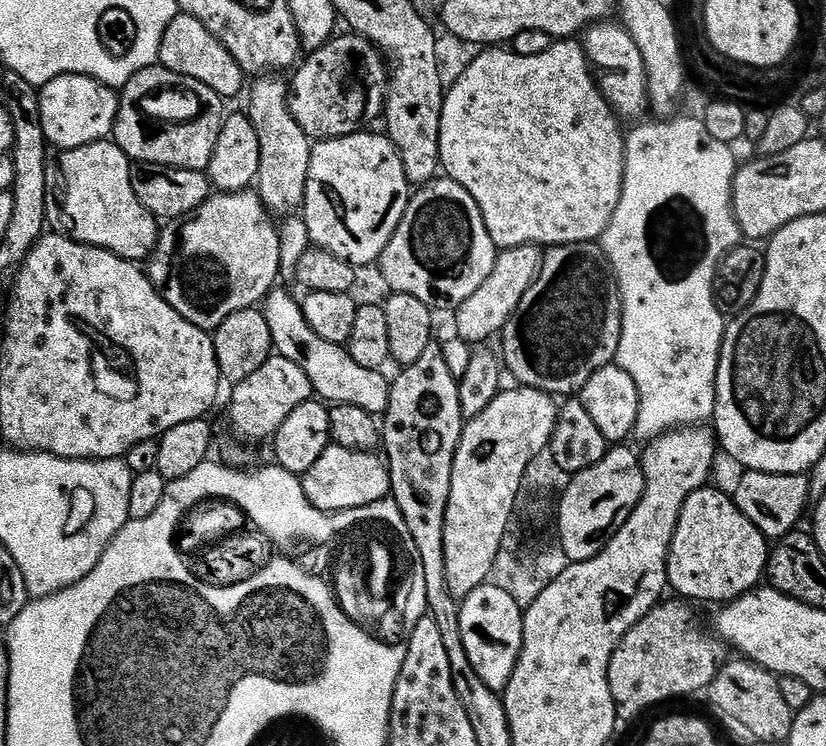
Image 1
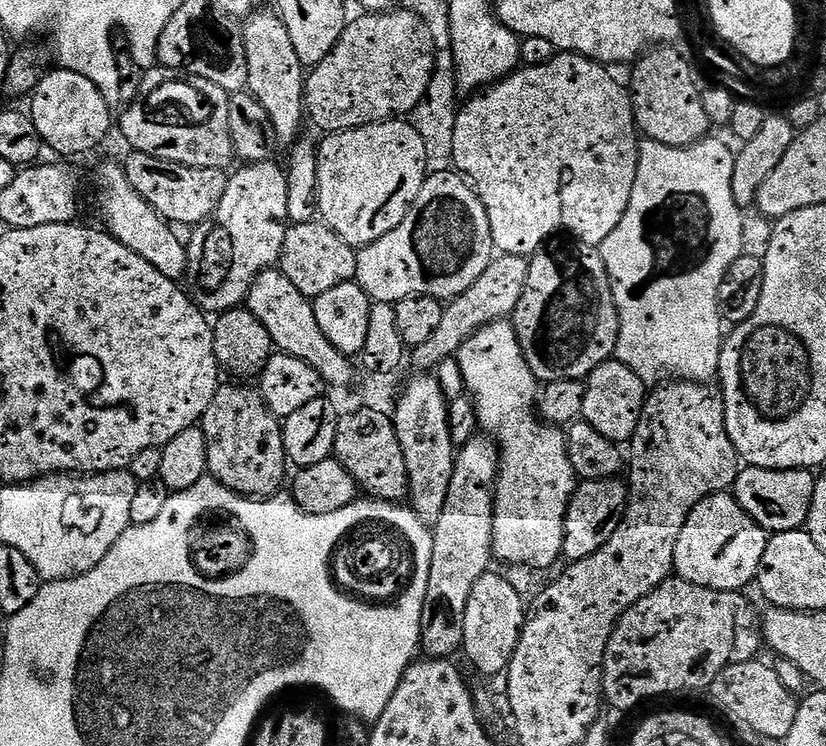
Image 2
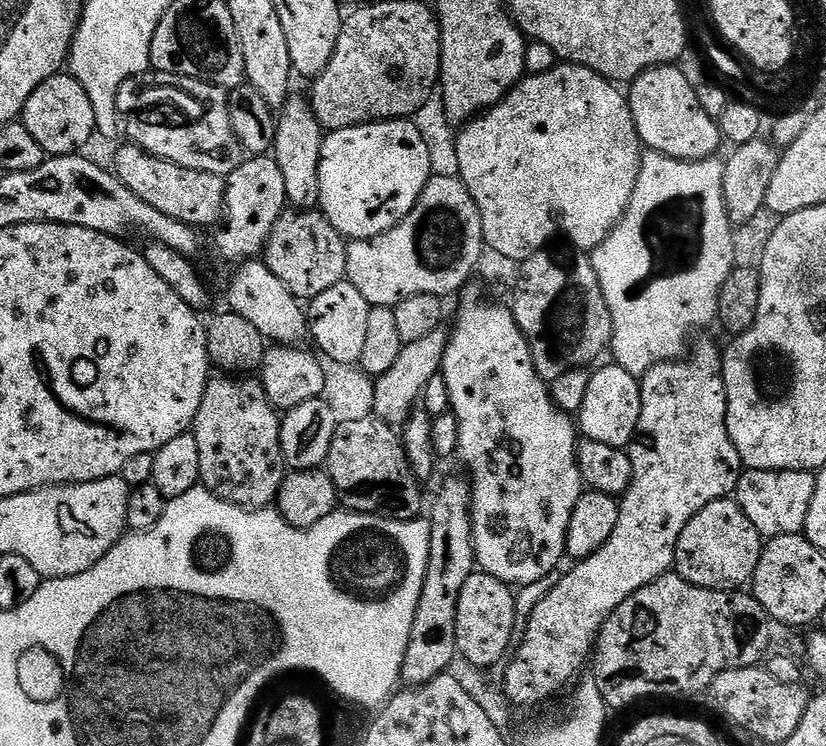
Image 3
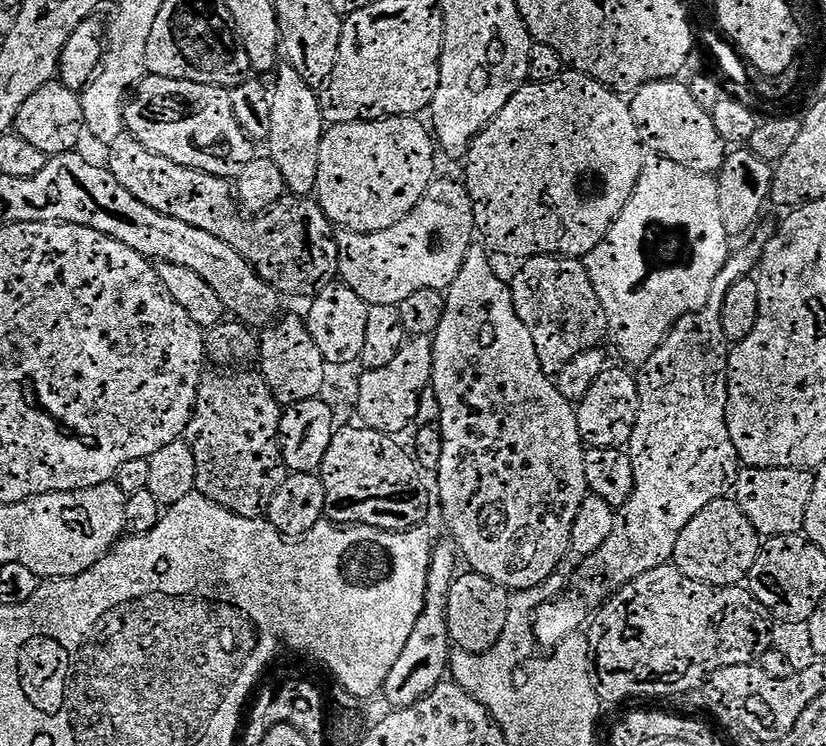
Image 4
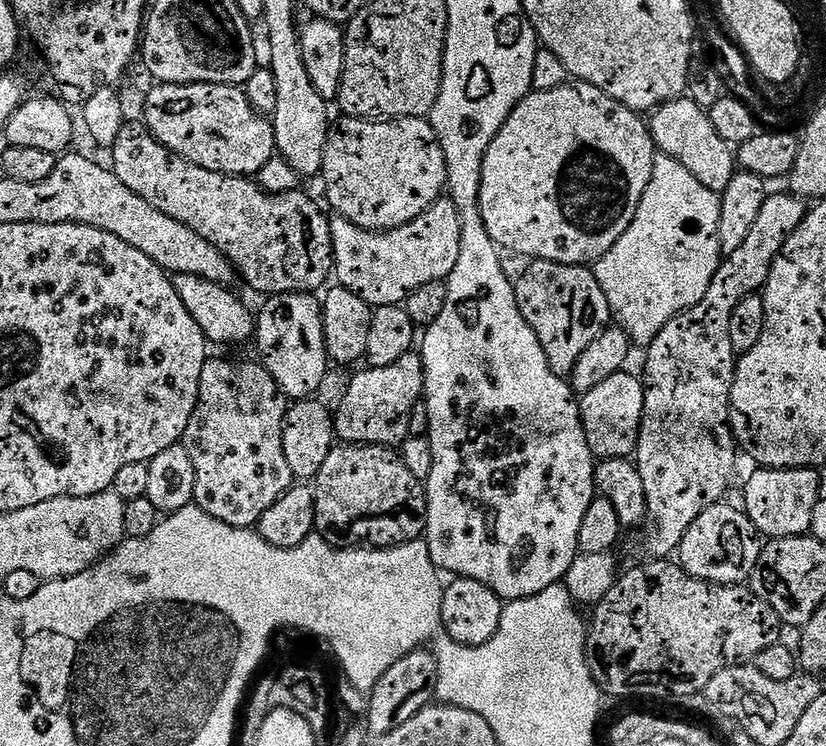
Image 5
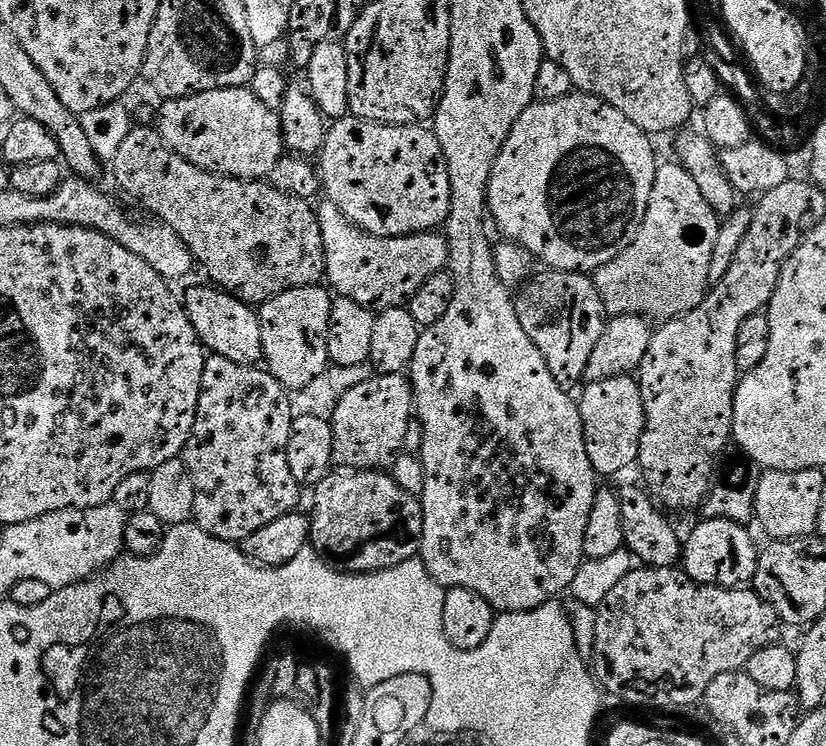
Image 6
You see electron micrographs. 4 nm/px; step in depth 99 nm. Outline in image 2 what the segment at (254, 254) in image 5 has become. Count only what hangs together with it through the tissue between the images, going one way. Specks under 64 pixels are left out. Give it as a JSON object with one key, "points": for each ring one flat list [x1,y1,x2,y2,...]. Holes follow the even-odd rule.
{"points":[[129,151,127,155,122,171,130,186,134,186,137,194,173,226,200,226,203,220,205,223,215,212,228,185,229,173,222,168,191,168,134,151],[323,222,292,224,282,242,278,270,303,296,315,298,356,278,356,252]]}

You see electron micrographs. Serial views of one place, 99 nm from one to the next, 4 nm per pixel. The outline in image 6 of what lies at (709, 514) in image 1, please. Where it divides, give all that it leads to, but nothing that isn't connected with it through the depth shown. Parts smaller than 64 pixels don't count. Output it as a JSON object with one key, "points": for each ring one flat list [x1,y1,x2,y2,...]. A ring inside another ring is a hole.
{"points":[[710,516,707,519,698,523,683,541,680,559,683,571,700,584,731,587,751,581,756,573,759,551,748,532,749,529,724,517]]}

